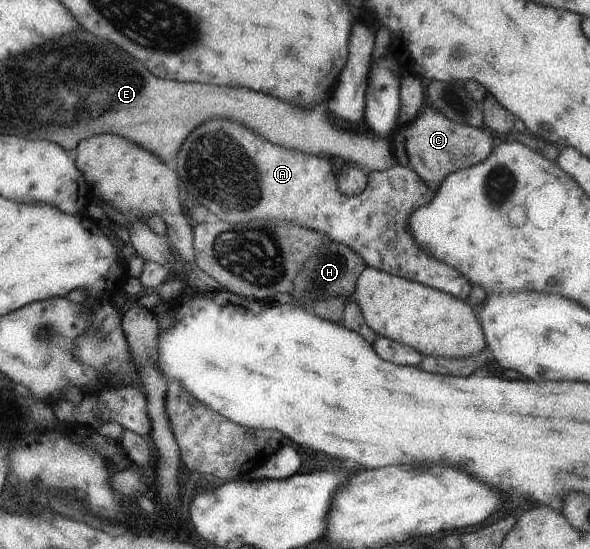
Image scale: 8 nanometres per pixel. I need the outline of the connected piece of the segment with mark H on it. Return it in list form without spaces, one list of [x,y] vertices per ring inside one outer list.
[[[330,242],[314,248],[312,254],[302,262],[301,267],[294,277],[292,286],[292,304],[308,309],[310,300],[318,300],[322,296],[339,296],[348,299],[356,290],[358,275],[365,270],[367,264],[362,257],[354,252],[350,245]]]

